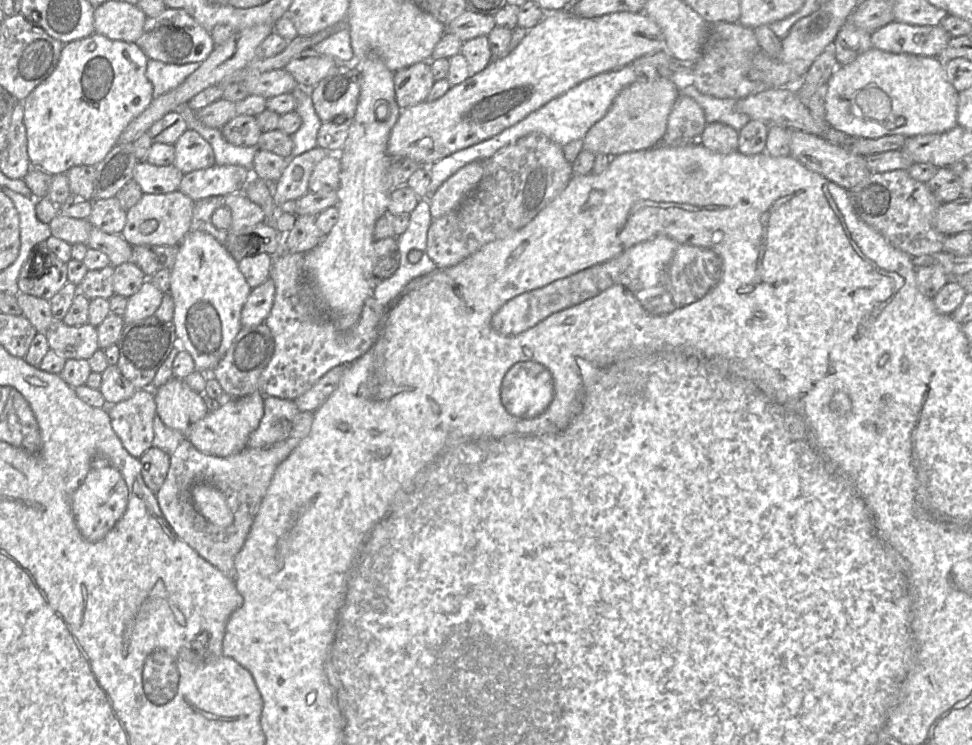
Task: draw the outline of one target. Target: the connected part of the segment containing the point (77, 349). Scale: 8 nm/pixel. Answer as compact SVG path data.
M54 320L45 336L50 349L66 360L88 360L99 349L97 327L90 323L69 326L62 320Z

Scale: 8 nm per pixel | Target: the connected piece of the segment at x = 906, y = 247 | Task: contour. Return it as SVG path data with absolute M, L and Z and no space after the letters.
M906 170L872 173L848 192L852 205L860 219L880 233L896 249L907 253L911 257L943 251L944 240L949 235L940 233L933 226L933 217L940 203L925 183L913 179Z

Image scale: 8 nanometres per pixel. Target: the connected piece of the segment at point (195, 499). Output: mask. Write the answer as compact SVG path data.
M195 483L190 489L191 500L206 520L218 527L228 527L233 522L232 512L224 495L207 483Z

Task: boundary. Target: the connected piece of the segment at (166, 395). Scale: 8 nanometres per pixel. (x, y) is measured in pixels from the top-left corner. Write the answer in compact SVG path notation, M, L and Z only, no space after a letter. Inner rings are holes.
M172 377L153 391L156 415L184 437L188 437L188 429L208 413L202 394L192 390L184 379Z

